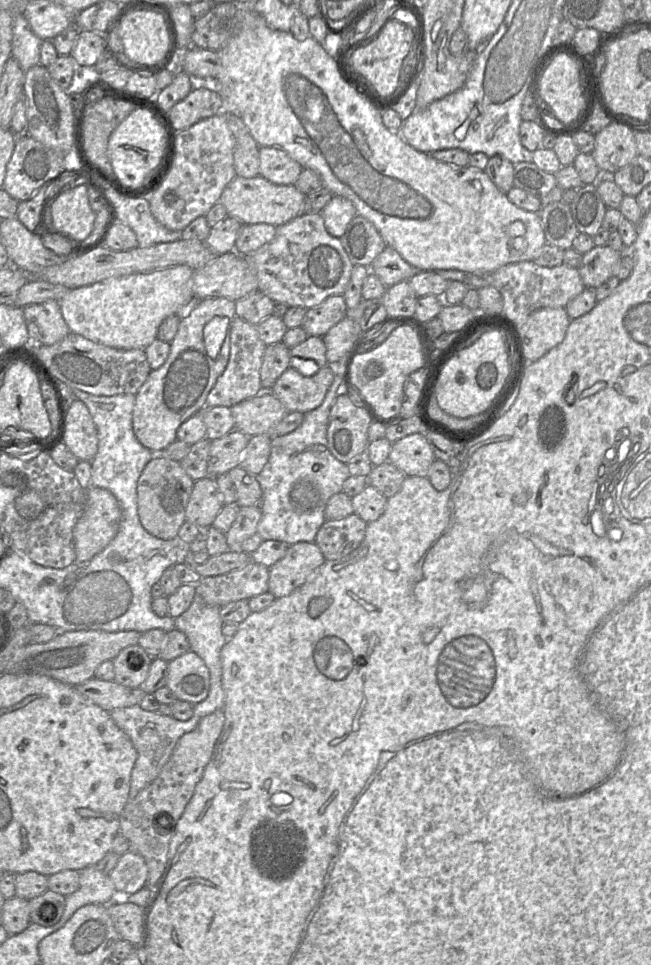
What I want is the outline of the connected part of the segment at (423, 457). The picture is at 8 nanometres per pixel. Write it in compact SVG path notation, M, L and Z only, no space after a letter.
M422 431L391 443L389 462L407 476L428 477L429 470L436 458Z

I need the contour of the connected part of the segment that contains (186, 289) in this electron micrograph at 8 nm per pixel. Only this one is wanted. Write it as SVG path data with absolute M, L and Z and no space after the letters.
M175 265L151 272L112 277L70 289L59 300L70 332L117 349L145 349L156 338L160 324L171 315L182 314L194 302L193 270Z

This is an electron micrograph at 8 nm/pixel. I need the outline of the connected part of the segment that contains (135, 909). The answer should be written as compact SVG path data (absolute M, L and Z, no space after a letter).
M112 901L105 905L119 934L124 939L140 946L145 940L145 913L144 907L130 902Z

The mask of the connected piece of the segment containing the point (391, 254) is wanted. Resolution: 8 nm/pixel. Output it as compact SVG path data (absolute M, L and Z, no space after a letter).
M388 246L374 259L369 268L386 287L409 280L416 272L422 272L416 270L395 249Z

